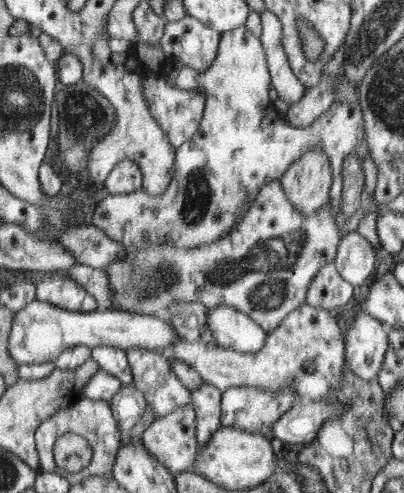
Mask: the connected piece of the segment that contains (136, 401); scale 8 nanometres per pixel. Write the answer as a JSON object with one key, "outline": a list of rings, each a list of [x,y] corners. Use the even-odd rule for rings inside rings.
{"outline":[[[133,384],[122,385],[109,402],[123,434],[141,420],[147,408],[145,395]]]}

